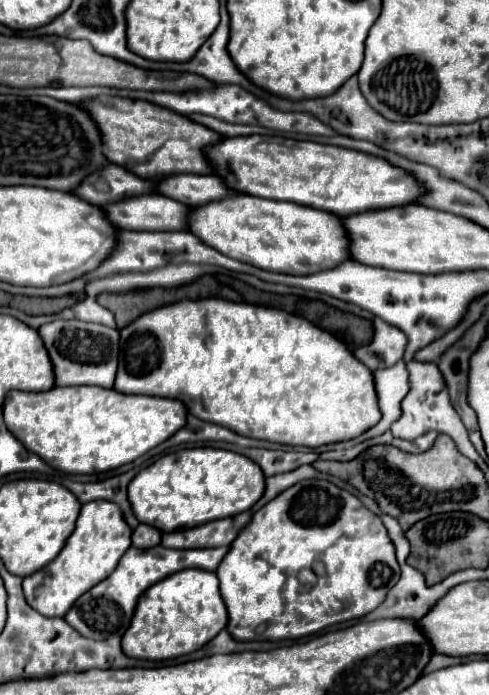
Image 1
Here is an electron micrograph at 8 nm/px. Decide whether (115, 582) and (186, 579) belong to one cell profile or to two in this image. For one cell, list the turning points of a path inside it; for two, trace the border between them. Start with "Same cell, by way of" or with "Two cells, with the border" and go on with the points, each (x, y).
Two cells, with the border (122, 637), (129, 629), (139, 598), (153, 584), (168, 578), (171, 574), (189, 568), (216, 572)

